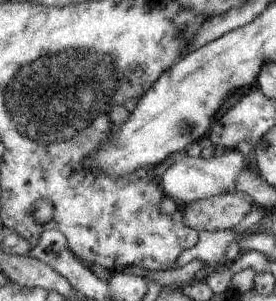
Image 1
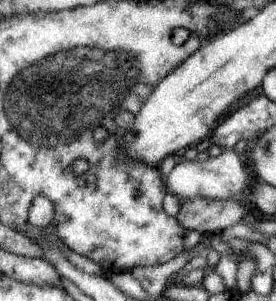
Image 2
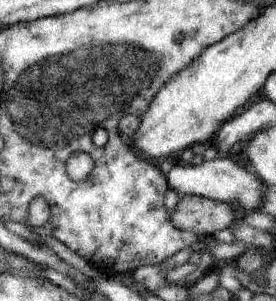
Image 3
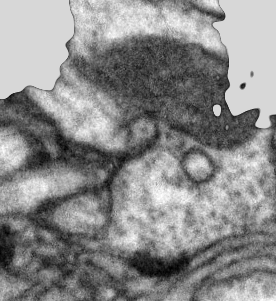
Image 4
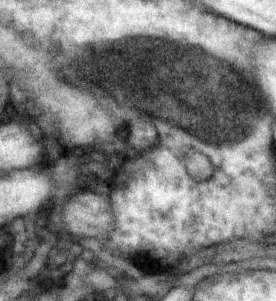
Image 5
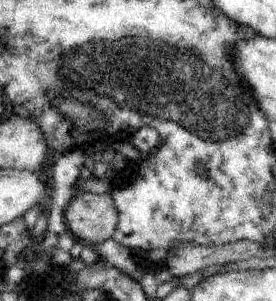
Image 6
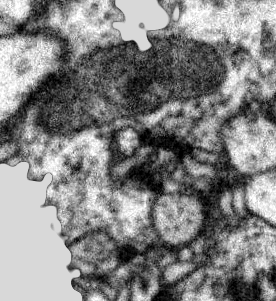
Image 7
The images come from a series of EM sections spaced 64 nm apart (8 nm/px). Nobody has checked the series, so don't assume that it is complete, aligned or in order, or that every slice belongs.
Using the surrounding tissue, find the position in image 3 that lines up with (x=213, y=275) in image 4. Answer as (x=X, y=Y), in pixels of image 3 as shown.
(x=62, y=275)

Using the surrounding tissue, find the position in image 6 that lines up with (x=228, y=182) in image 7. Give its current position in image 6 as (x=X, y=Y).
(x=47, y=182)

